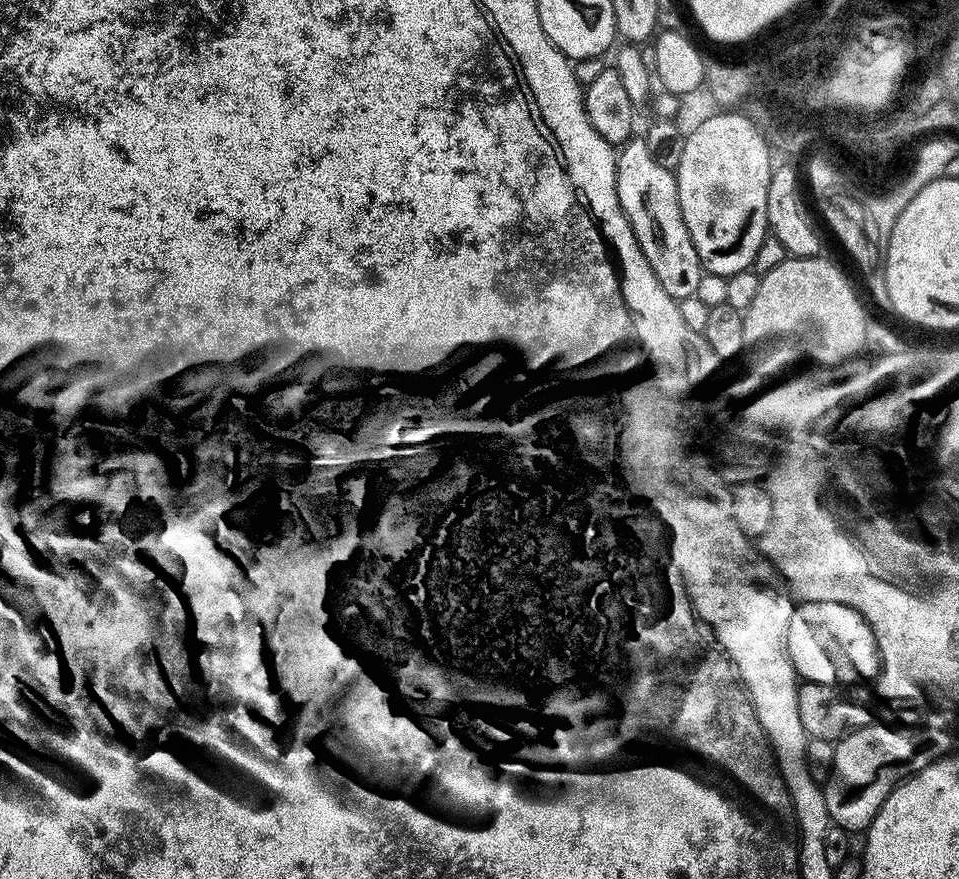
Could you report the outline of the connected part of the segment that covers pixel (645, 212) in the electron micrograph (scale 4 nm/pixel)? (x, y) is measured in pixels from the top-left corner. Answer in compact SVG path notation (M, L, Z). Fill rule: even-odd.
M633 138L619 149L616 158L616 189L618 202L631 222L642 254L650 262L662 290L679 302L682 298L695 296L702 275L698 250L686 230L682 210L678 202L676 177L670 169L664 169L655 161L654 154L645 141Z

